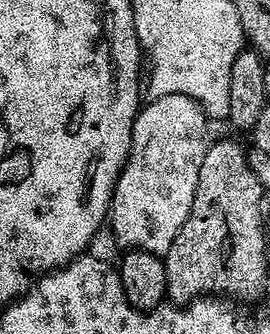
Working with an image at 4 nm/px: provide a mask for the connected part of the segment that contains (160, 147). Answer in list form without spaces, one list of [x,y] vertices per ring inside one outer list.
[[[164,95],[161,99],[145,102],[137,110],[136,117],[132,120],[132,144],[128,150],[128,160],[121,167],[120,176],[116,179],[115,194],[106,216],[107,222],[112,222],[113,237],[124,249],[156,253],[171,243],[182,222],[181,216],[176,216],[176,199],[172,196],[172,190],[176,187],[176,174],[191,161],[192,154],[194,159],[197,152],[205,146],[204,123],[206,124],[206,116],[200,104],[185,95]]]

